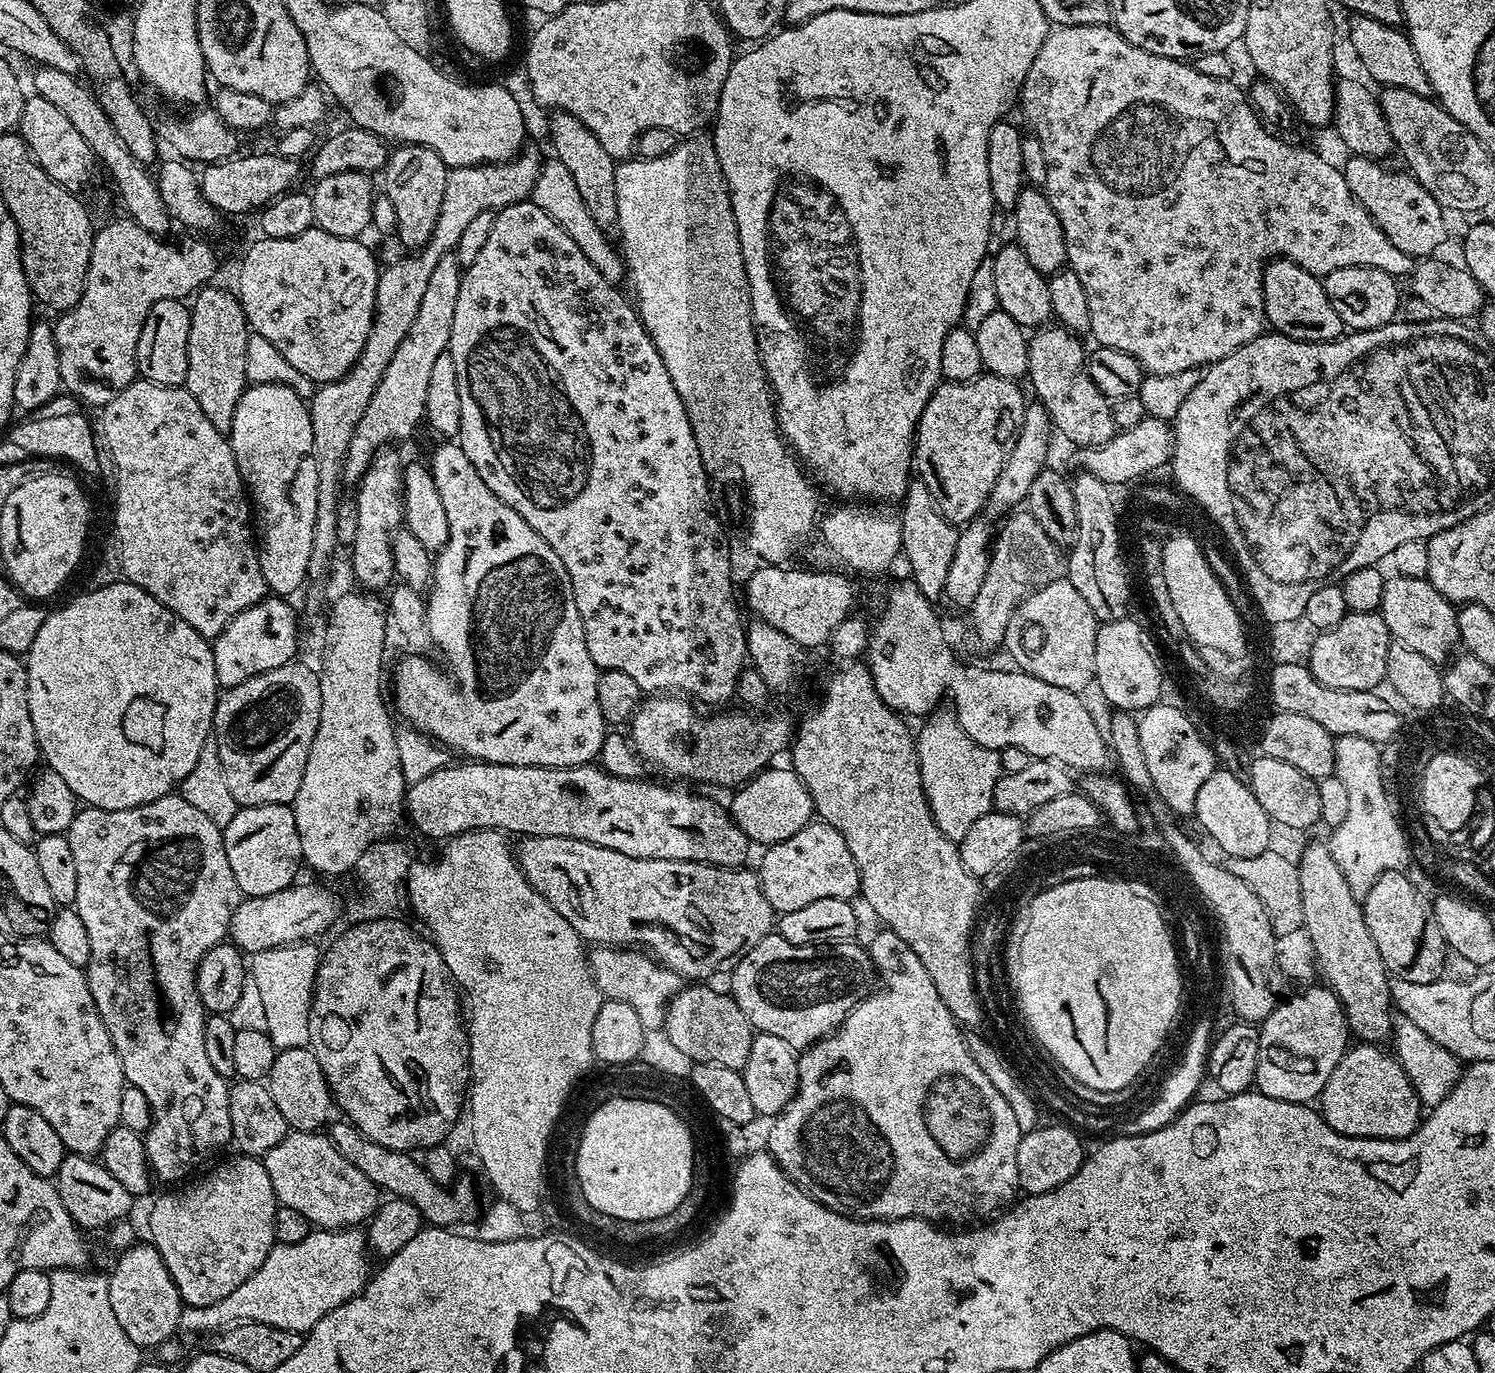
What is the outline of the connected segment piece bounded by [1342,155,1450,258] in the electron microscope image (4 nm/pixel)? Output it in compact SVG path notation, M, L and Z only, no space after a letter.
M1349 155L1348 161L1342 164L1346 178L1346 186L1350 186L1350 194L1358 198L1360 205L1374 218L1376 225L1406 254L1413 258L1428 258L1438 247L1442 247L1449 239L1450 233L1443 222L1445 210L1441 208L1431 194L1408 170L1395 172L1387 168L1387 163L1373 160L1371 156Z

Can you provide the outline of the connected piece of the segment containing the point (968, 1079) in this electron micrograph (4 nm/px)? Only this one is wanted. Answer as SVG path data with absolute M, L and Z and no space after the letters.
M880 930L873 938L872 944L870 943L870 955L875 975L878 977L878 987L869 991L868 995L854 1006L854 1010L840 1023L836 1031L799 1053L798 1090L780 1115L771 1121L767 1151L772 1153L781 1170L801 1190L809 1192L822 1206L835 1212L843 1212L845 1216L857 1220L901 1220L907 1216L919 1216L921 1220L964 1226L969 1222L995 1217L1001 1210L1007 1209L1020 1192L1018 1142L1022 1133L1018 1121L1014 1118L1014 1110L1010 1110L1010 1102L1006 1102L1006 1098L998 1094L998 1089L991 1084L990 1078L982 1074L978 1062L974 1062L965 1033L960 1033L963 1032L961 1025L956 1023L950 1010L946 1010L946 1002L938 998L934 982L930 982L930 974L926 974L926 966L922 966L922 958L918 958L918 954L914 954L914 950L910 950L910 946L906 946L906 942L898 938L898 934L887 930Z

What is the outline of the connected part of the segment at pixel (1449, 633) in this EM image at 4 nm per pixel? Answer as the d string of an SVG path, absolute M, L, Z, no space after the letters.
M1395 576L1385 580L1378 611L1386 622L1389 635L1397 643L1417 651L1437 666L1445 665L1459 645L1457 609L1444 595L1439 594L1426 578Z

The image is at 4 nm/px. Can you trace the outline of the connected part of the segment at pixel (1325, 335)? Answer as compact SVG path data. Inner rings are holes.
M1279 258L1264 265L1264 318L1271 331L1315 344L1336 340L1346 332L1342 318L1338 318L1334 306L1330 306L1330 298L1326 298L1323 279Z

